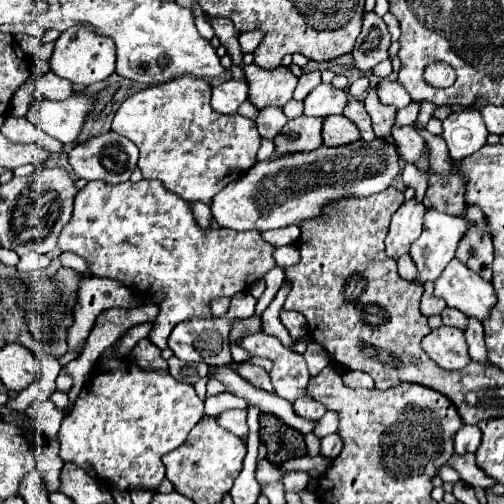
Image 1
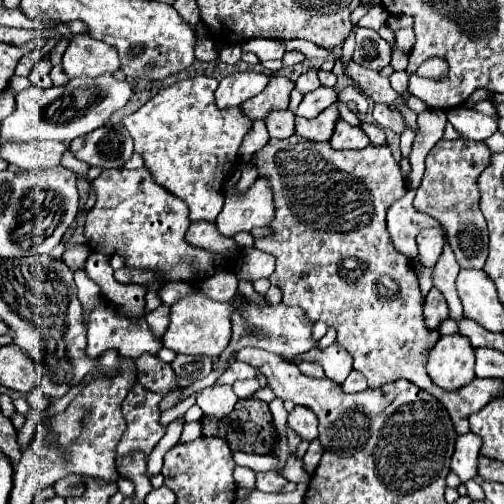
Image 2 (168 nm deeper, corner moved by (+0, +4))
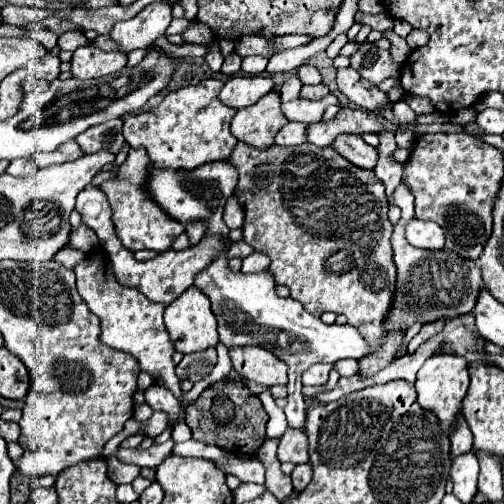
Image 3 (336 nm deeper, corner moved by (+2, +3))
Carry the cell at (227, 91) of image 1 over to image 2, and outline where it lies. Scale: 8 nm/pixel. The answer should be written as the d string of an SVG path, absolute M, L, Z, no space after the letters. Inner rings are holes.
M232 73L224 77L216 89L216 105L220 109L242 105L246 99L258 95L268 83L268 77L264 73Z

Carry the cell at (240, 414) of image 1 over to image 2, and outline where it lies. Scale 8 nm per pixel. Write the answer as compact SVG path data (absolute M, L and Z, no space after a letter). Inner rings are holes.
M214 385L214 387L202 389L198 393L196 403L204 411L204 415L228 417L234 411L234 405L238 403L238 397L234 395L230 385Z

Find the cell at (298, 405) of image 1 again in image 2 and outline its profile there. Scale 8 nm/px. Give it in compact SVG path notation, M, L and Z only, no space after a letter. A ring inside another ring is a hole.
M296 405L290 413L288 413L288 423L290 427L302 437L302 439L316 439L318 437L318 419L316 415L312 415L312 411L308 411L306 407Z

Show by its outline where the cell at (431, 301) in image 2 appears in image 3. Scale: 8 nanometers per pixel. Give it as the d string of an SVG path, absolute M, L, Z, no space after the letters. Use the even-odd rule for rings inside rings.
M436 320L436 322L432 322L432 324L422 326L422 330L410 340L410 344L408 344L408 352L410 352L410 354L416 352L416 348L418 348L422 342L426 342L430 336L438 334L442 328L444 328L444 322L442 322L442 320Z

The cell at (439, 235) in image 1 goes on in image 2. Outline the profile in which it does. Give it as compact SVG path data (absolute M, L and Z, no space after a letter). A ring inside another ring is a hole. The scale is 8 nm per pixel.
M442 227L426 229L416 237L416 243L418 243L418 259L426 267L434 267L446 245L446 233Z

